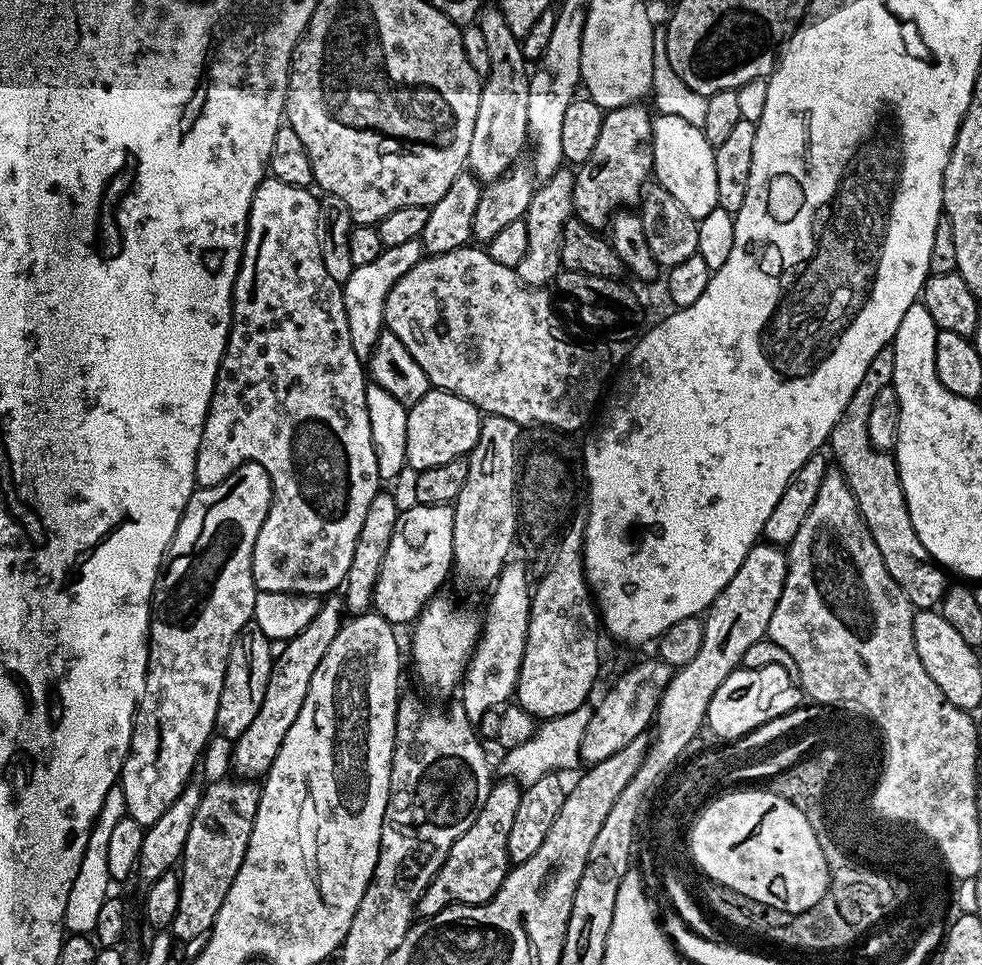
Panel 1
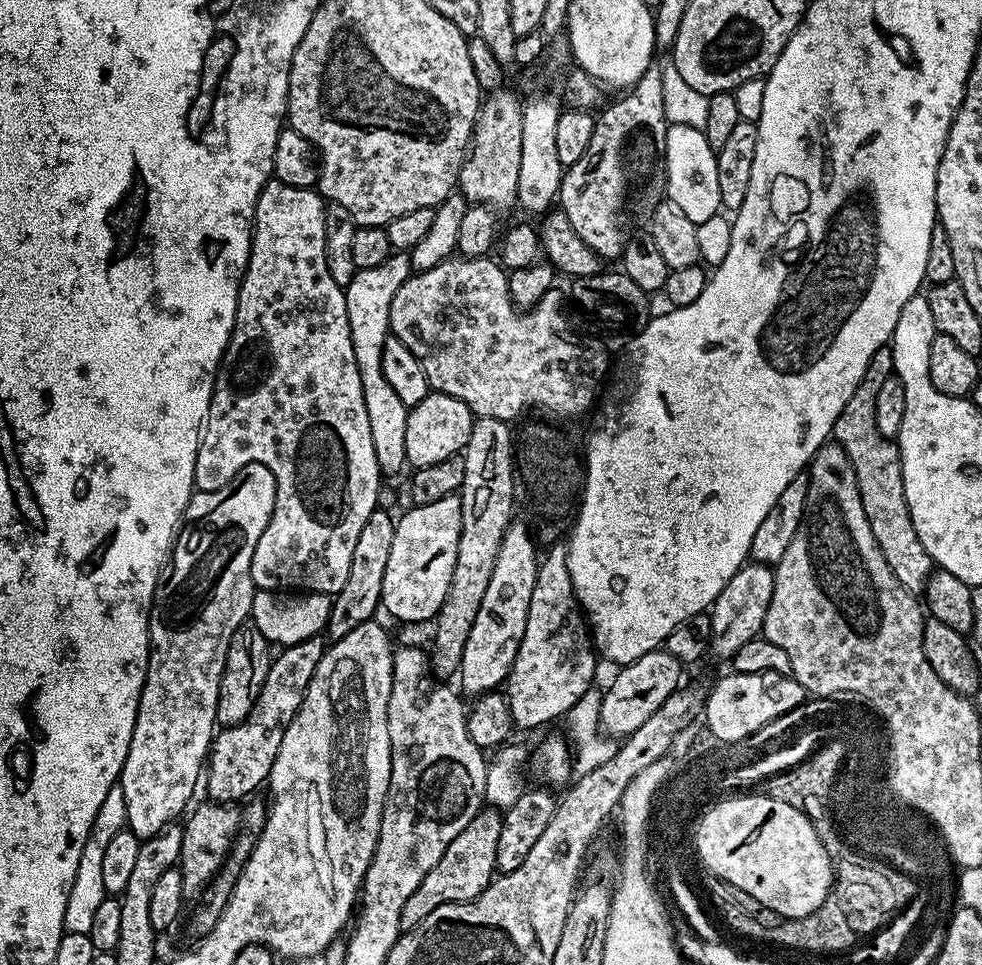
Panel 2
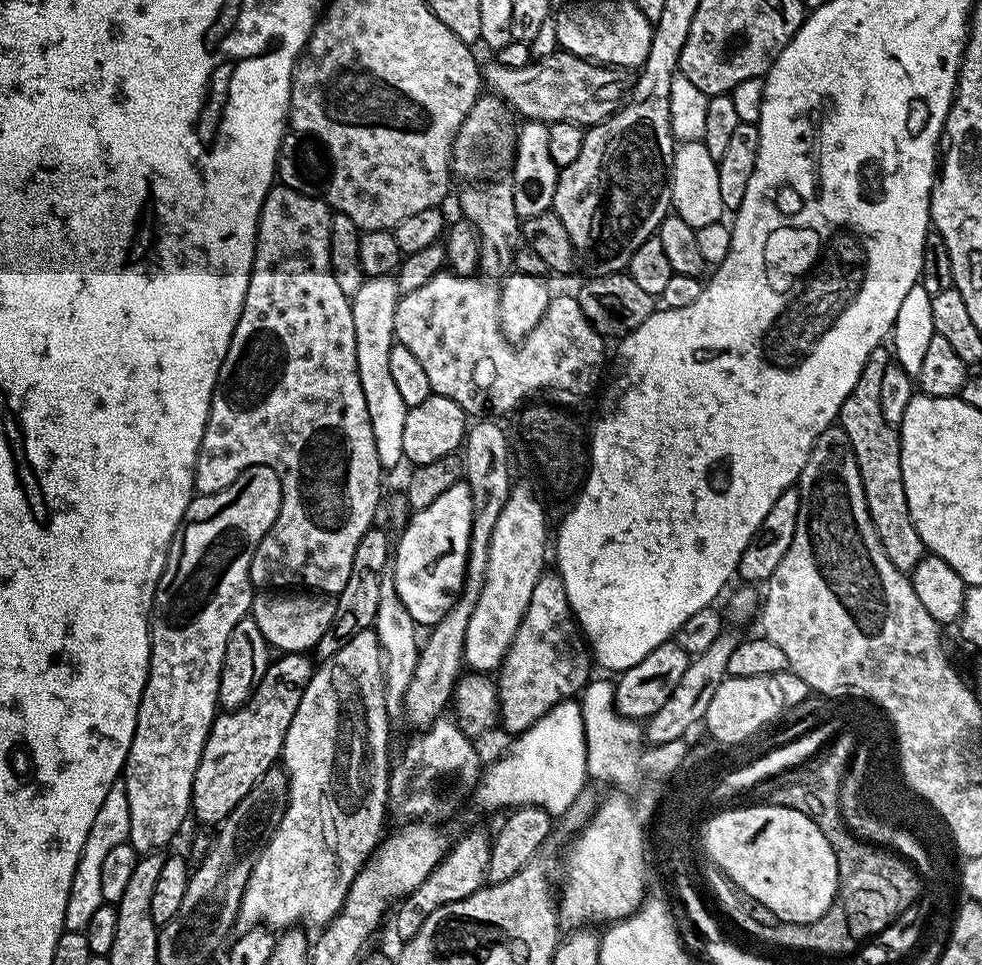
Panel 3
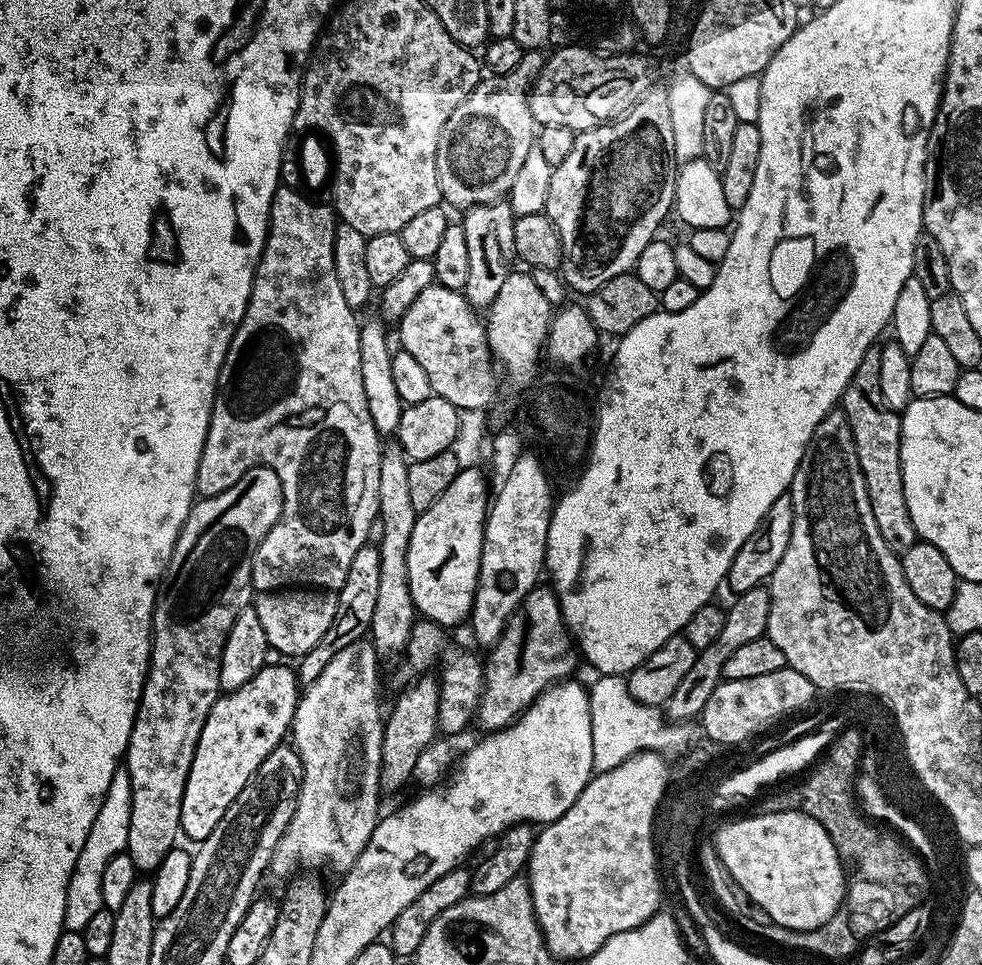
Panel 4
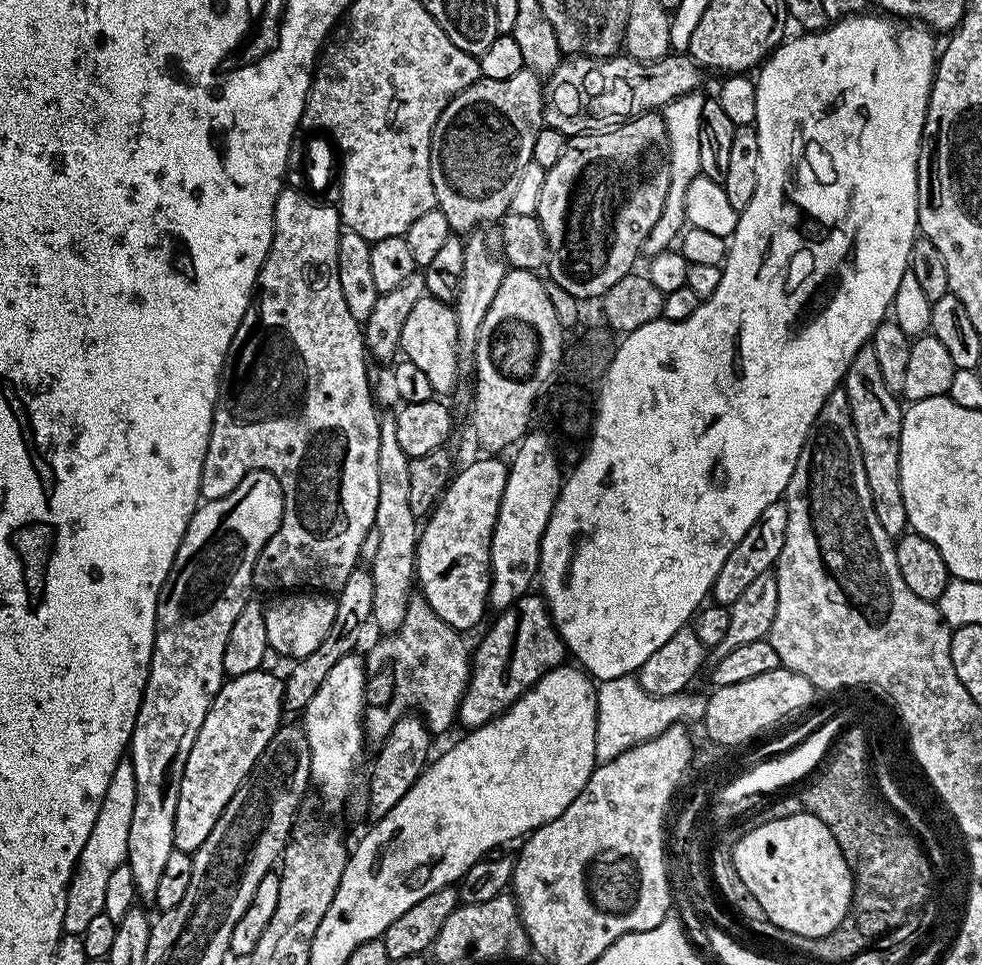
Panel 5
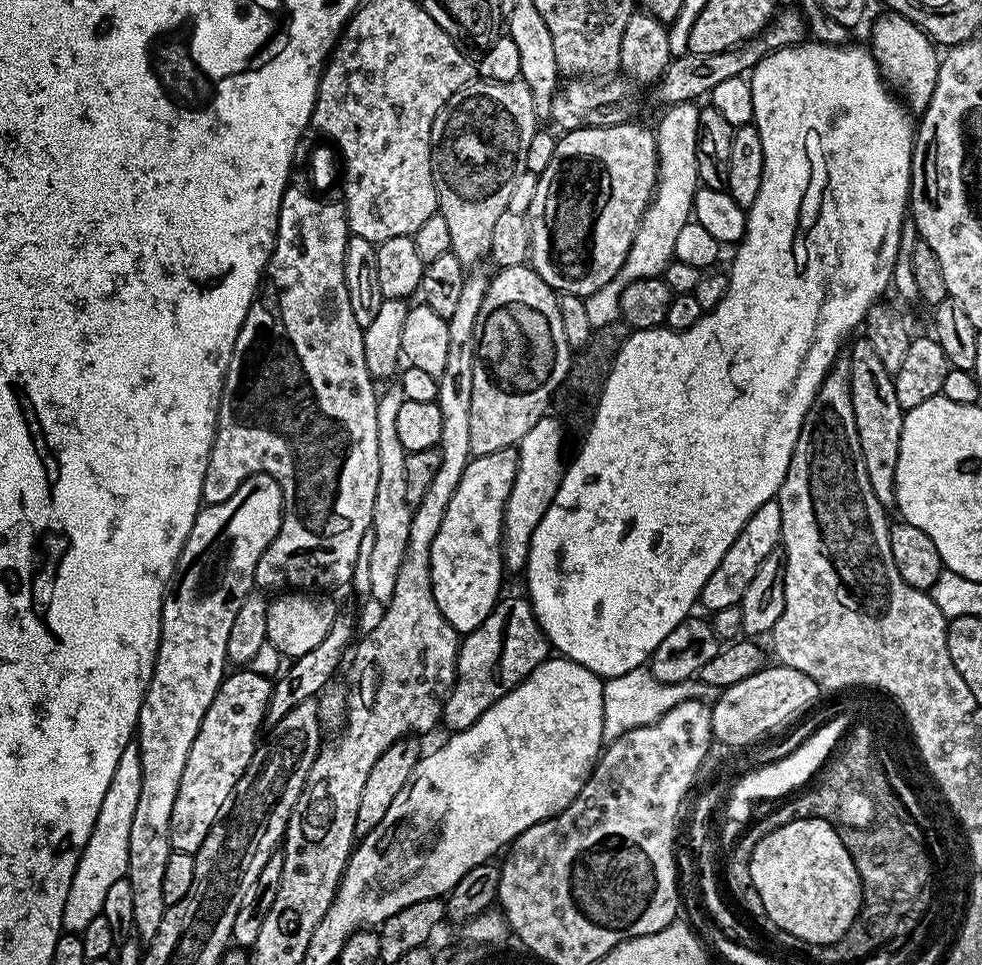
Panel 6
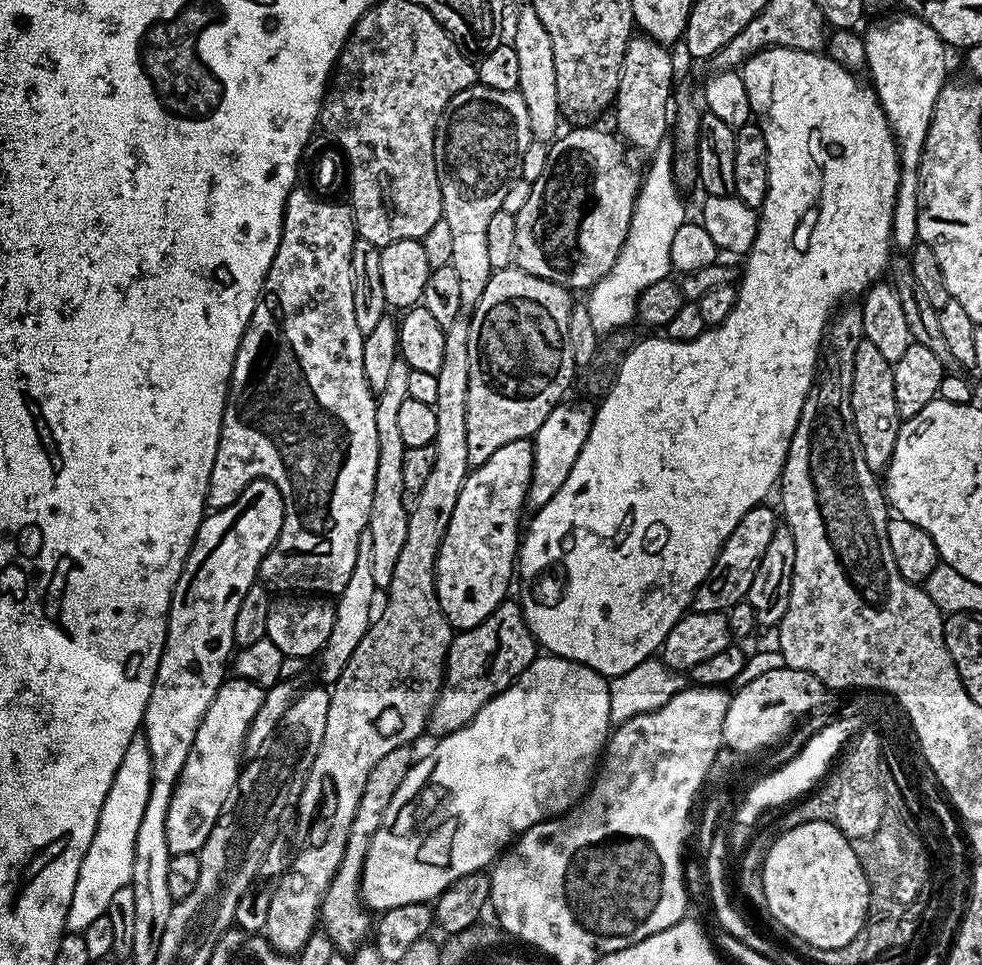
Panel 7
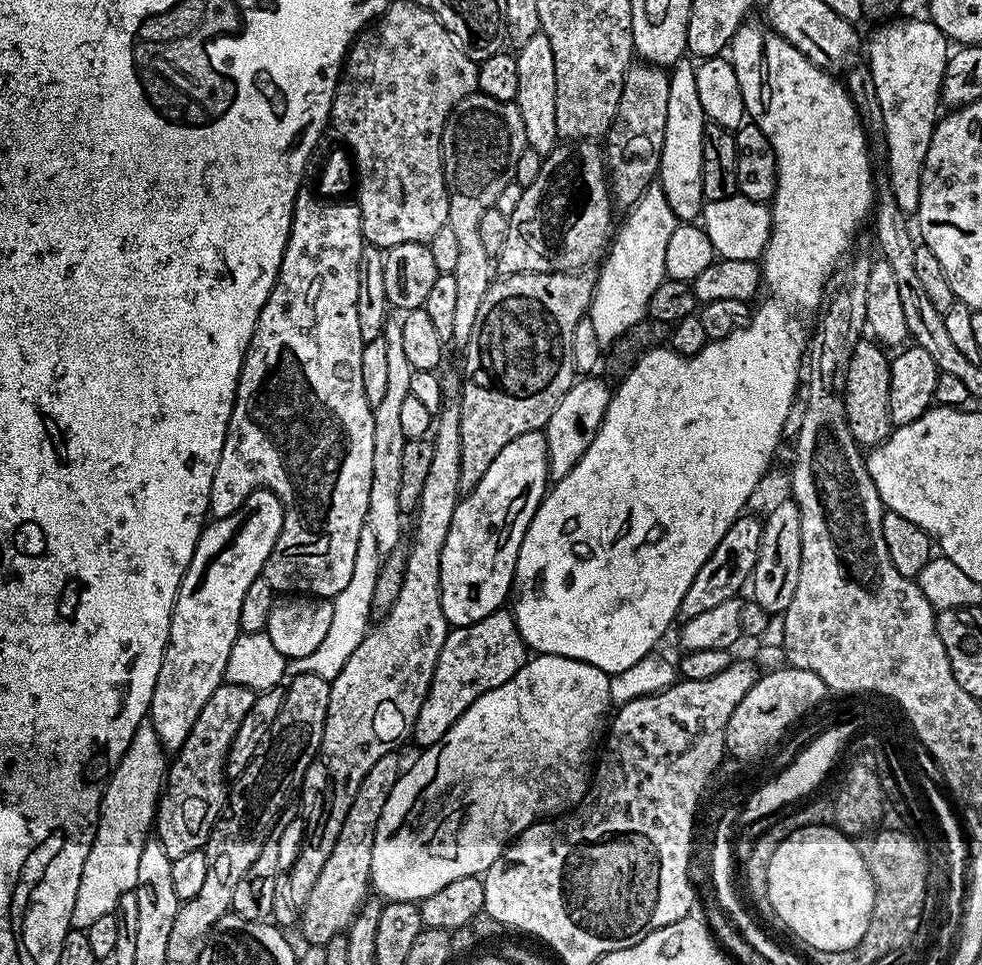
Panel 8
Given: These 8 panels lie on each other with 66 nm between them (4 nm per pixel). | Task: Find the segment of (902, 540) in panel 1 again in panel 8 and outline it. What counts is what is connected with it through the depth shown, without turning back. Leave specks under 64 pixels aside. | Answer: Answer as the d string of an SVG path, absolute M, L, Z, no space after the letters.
M862 338L854 346L848 377L844 386L844 413L856 443L871 450L884 443L893 430L890 418L890 356L881 345Z

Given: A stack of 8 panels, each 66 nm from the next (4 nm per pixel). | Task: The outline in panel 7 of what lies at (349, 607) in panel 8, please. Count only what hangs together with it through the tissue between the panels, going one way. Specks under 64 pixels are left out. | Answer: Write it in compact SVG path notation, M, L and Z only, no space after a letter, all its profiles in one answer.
M365 530L360 535L358 554L354 562L354 570L350 574L350 582L346 582L346 586L338 594L338 599L335 601L336 621L334 622L334 630L330 630L330 638L318 653L320 676L322 679L328 680L324 682L334 682L340 677L342 670L346 670L346 662L350 662L350 654L354 654L354 650L358 650L358 642L362 642L368 625L374 619L372 599L378 595L378 589L372 576L372 551L370 549L373 546L370 543L370 534Z

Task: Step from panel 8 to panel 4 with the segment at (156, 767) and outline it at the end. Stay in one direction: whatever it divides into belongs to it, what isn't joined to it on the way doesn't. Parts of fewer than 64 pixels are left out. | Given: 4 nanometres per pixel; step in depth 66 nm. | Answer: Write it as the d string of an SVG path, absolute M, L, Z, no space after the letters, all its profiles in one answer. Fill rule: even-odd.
M127 767L117 768L114 778L110 778L110 790L106 790L106 798L102 806L98 806L98 818L94 818L94 826L90 826L90 834L84 843L85 855L78 858L74 870L70 874L70 886L66 890L66 914L64 927L70 932L83 932L86 922L98 914L105 906L102 898L102 874L109 857L123 853L128 847L130 834L130 810L132 809L132 787ZM91 852L105 852L103 856L91 856Z

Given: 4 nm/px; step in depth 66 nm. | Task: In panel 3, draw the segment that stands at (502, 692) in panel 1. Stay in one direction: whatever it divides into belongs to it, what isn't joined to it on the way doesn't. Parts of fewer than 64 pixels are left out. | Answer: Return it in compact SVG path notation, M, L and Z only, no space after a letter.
M513 483L509 487L506 506L502 506L502 514L494 522L494 534L490 534L490 558L482 594L478 594L478 606L474 606L470 626L466 626L464 662L473 672L492 674L499 669L530 606L530 594L534 594L534 586L546 571L544 555L550 552L548 516L540 505L537 489L528 484Z

